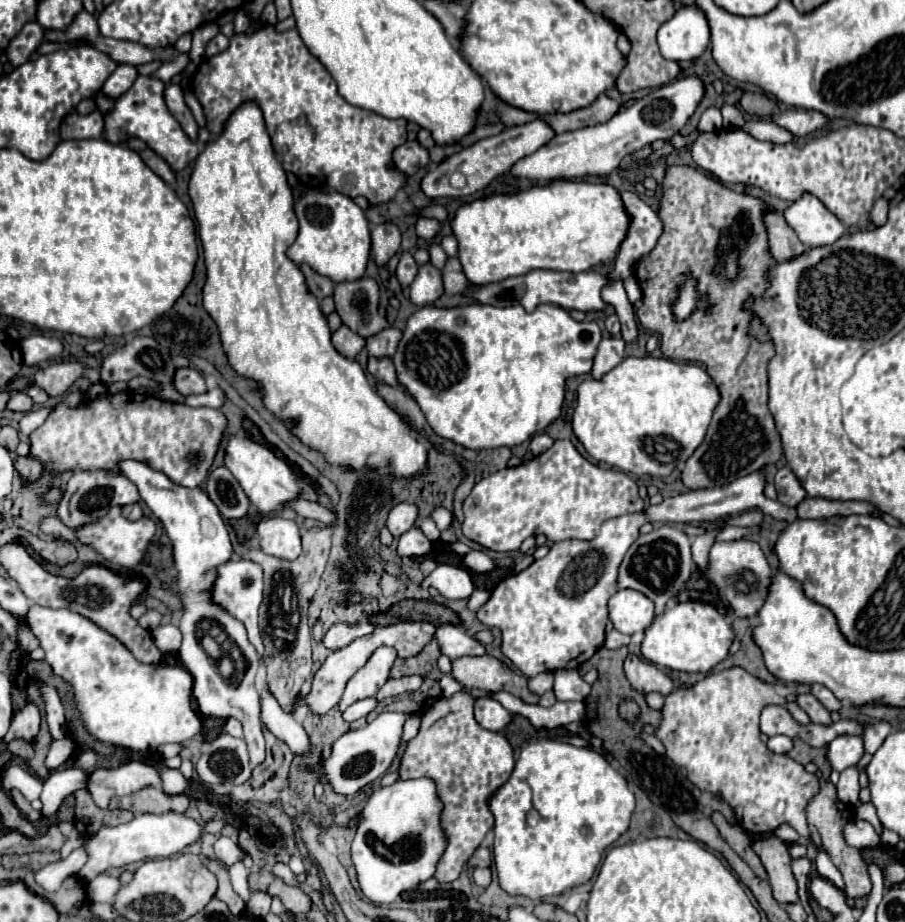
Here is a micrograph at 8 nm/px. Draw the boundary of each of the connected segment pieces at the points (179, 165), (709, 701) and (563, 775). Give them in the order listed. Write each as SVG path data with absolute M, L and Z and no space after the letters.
M139 75L135 83L125 91L115 105L115 111L105 117L105 139L119 143L125 141L127 137L139 137L143 139L155 153L161 153L161 157L169 163L171 169L179 171L183 169L189 161L193 161L199 155L197 145L183 133L181 125L177 119L169 113L165 105L165 83L157 77L151 75Z
M731 667L719 673L713 673L705 677L703 681L675 689L667 695L665 707L663 707L663 723L655 731L655 735L663 741L667 747L667 757L683 767L687 771L687 777L693 785L697 785L701 791L709 791L713 795L721 795L725 803L731 805L735 811L737 821L745 831L749 833L767 833L775 831L773 827L779 827L781 823L789 823L801 837L809 837L809 827L805 821L805 805L809 799L819 791L817 777L807 773L803 765L793 761L787 755L775 755L767 749L765 743L759 739L759 713L767 705L782 705L793 718L802 725L808 725L811 720L808 714L794 701L787 701L785 697L777 695L773 691L773 685L759 681L751 673L747 673L741 667Z
M543 739L521 749L511 777L491 795L489 809L495 815L493 859L499 885L509 895L523 895L533 901L559 895L565 889L587 883L609 845L629 829L635 797L627 781L615 771L602 754L591 747L576 747Z

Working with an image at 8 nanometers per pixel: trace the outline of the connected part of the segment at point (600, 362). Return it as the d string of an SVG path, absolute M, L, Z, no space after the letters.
M603 337L599 347L597 347L597 355L593 359L593 369L591 375L595 379L599 379L601 375L605 375L607 371L611 371L613 367L617 367L625 357L625 341L621 337Z

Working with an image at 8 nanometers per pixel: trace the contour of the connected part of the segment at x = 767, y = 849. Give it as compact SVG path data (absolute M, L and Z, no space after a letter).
M767 837L767 839L755 841L751 847L759 855L763 867L767 869L773 897L779 903L797 901L797 883L791 873L791 857L789 857L787 845L777 837Z

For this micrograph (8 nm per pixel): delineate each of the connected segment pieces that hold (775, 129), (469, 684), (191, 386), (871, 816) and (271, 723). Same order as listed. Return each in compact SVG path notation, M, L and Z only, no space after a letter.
M755 119L755 121L747 121L743 127L743 131L747 131L749 135L753 135L759 141L771 141L771 143L791 143L795 139L795 135L789 129L779 127L773 121L767 119Z
M491 655L459 657L453 661L451 675L467 689L509 691L525 703L537 703L539 697L527 689L527 677L517 675L505 663Z
M185 367L185 369L177 369L175 377L173 377L173 385L181 395L191 395L191 393L205 393L205 379L201 377L201 373L197 369Z
M871 802L862 804L858 807L856 818L869 821L874 827L875 831L880 835L882 832L882 824L876 814L876 810Z
M263 685L263 691L261 691L261 723L281 741L285 741L289 745L289 749L293 753L305 753L307 747L309 747L309 737L305 733L305 729L299 725L299 721L291 715L287 715L281 705L277 705L277 701L273 701L273 693L269 693L269 689L265 689Z

